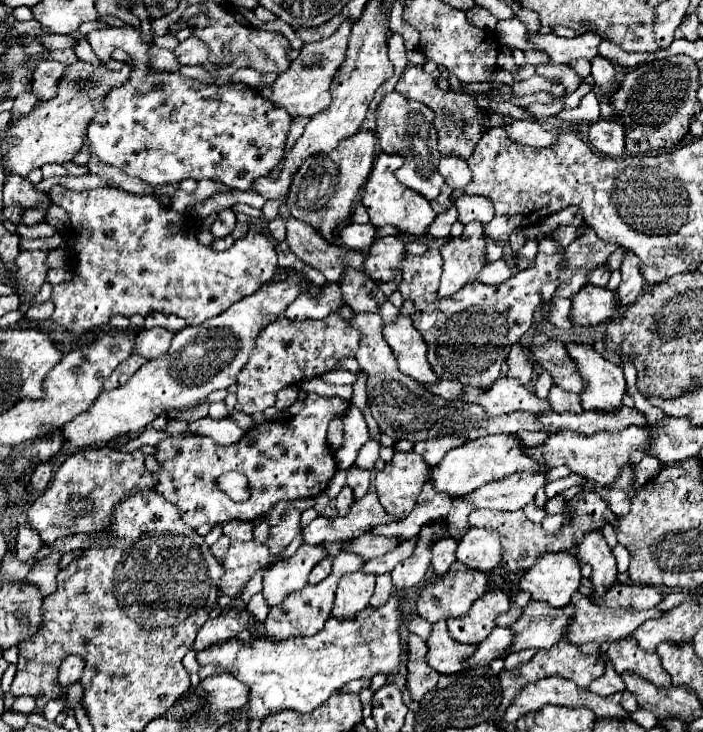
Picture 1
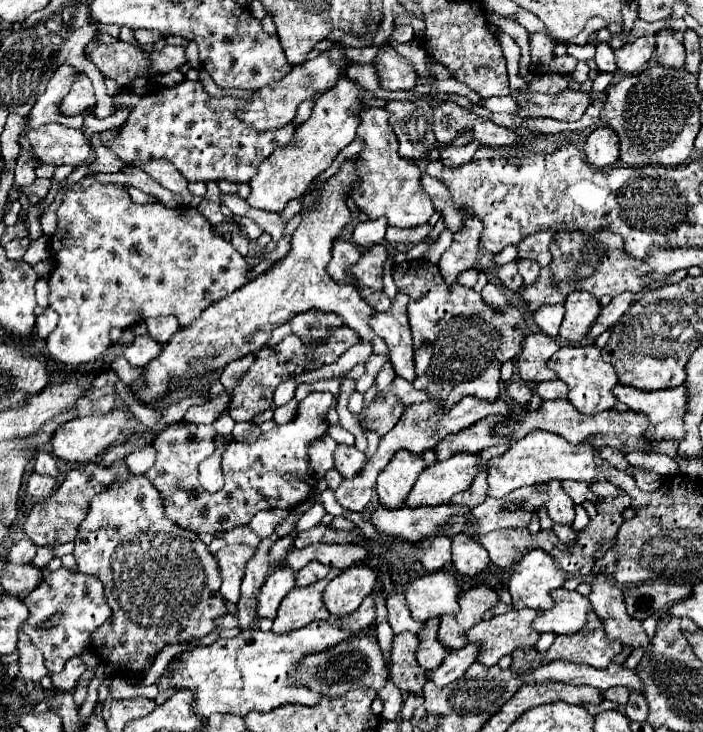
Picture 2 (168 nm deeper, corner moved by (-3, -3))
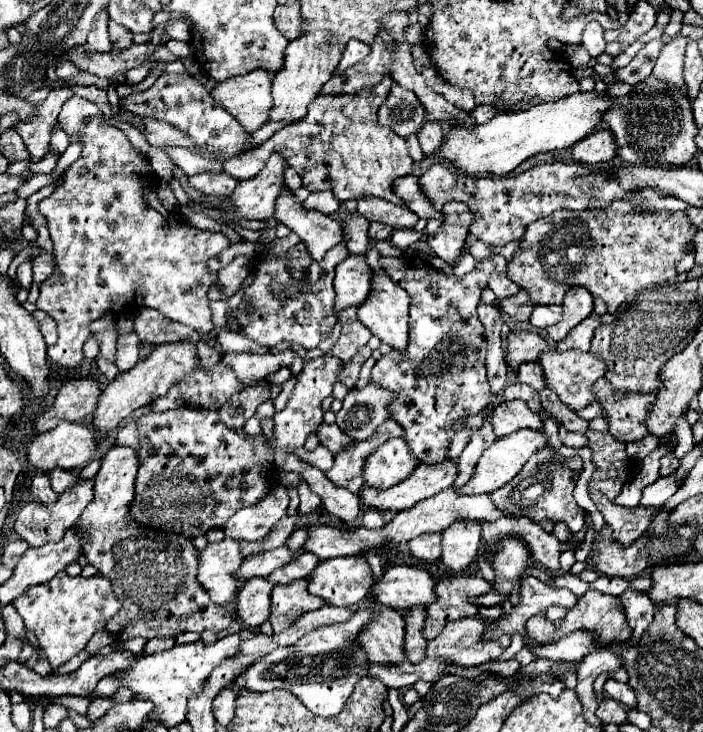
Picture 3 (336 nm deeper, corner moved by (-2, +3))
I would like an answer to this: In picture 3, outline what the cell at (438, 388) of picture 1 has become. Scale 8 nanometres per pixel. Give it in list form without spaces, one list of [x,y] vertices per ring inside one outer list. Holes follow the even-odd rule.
[[[368,384],[362,390],[352,388],[338,412],[338,416],[342,416],[342,430],[354,440],[372,436],[374,430],[388,418],[390,404],[396,398],[396,392],[376,384]]]

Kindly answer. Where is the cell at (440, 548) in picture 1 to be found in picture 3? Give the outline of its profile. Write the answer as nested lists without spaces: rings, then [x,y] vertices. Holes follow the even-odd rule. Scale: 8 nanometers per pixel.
[[[438,532],[434,534],[422,534],[408,542],[408,548],[416,558],[422,560],[438,560],[442,556],[442,536]]]

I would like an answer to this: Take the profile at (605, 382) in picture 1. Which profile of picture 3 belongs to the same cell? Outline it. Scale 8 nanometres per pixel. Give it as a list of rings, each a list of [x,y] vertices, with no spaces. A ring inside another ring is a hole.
[[[550,350],[550,352],[544,352],[542,360],[540,360],[540,366],[544,370],[548,388],[554,390],[560,396],[560,400],[566,406],[570,406],[572,410],[582,410],[596,400],[596,396],[592,392],[592,386],[600,376],[606,374],[606,362],[598,354],[582,352],[582,350],[566,350],[566,352]]]

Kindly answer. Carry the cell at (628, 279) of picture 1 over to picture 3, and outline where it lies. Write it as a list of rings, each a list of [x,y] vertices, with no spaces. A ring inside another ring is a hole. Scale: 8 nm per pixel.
[[[592,312],[592,316],[586,318],[584,322],[580,322],[578,328],[570,330],[570,336],[566,336],[566,340],[562,340],[562,342],[556,344],[556,350],[560,352],[560,350],[578,348],[578,350],[582,350],[582,352],[588,352],[588,350],[590,350],[590,342],[592,342],[592,338],[594,338],[594,330],[596,330],[598,326],[602,326],[602,318],[600,318],[600,314]]]

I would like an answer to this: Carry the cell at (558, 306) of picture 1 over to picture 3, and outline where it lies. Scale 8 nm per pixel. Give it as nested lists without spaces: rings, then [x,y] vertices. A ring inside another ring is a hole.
[[[536,306],[530,324],[536,328],[550,328],[562,320],[562,306]]]

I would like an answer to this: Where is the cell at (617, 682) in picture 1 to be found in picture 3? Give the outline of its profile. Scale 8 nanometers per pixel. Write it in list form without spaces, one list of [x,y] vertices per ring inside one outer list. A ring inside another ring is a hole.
[[[610,678],[610,680],[604,684],[604,690],[606,690],[606,694],[608,694],[610,698],[622,702],[624,706],[628,706],[628,708],[634,708],[634,706],[636,706],[634,690],[632,690],[628,684],[622,684],[622,682]]]

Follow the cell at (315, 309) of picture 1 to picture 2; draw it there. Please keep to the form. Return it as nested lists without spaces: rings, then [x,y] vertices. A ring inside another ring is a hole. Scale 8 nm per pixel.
[[[308,310],[301,314],[297,314],[291,322],[285,322],[283,326],[275,328],[275,334],[271,334],[271,340],[267,342],[267,346],[275,346],[279,344],[285,336],[295,334],[301,338],[303,344],[307,342],[325,342],[329,336],[331,328],[339,328],[343,326],[339,322],[339,316],[335,314],[323,314],[319,310]]]

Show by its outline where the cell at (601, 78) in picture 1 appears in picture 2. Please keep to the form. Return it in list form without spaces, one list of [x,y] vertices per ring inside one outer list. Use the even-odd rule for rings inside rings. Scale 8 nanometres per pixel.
[[[597,42],[595,48],[597,48],[597,52],[595,52],[595,64],[599,66],[599,70],[601,72],[615,72],[617,64],[615,64],[615,56],[613,56],[613,50],[609,48],[609,44]]]

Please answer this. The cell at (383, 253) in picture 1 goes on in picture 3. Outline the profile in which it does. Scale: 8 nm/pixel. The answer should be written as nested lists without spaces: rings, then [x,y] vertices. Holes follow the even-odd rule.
[[[348,254],[336,268],[334,290],[336,290],[336,312],[346,306],[356,306],[370,294],[372,270],[366,264],[366,254]]]

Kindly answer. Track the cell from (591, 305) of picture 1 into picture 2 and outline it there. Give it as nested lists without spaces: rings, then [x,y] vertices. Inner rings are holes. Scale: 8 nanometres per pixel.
[[[571,292],[565,300],[565,308],[567,312],[559,330],[559,338],[567,342],[579,342],[587,336],[589,328],[597,320],[601,304],[587,292]]]

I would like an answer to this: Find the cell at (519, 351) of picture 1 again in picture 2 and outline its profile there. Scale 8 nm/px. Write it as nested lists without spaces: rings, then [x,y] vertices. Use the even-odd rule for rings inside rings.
[[[517,380],[517,382],[511,382],[507,386],[507,396],[519,406],[527,406],[531,396],[533,396],[533,390],[523,380]]]

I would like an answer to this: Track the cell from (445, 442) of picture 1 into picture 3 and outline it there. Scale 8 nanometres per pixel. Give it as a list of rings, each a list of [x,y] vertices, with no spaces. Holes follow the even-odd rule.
[[[508,400],[492,408],[488,420],[498,438],[508,436],[520,428],[542,428],[542,420],[536,412],[526,408],[522,400]]]

